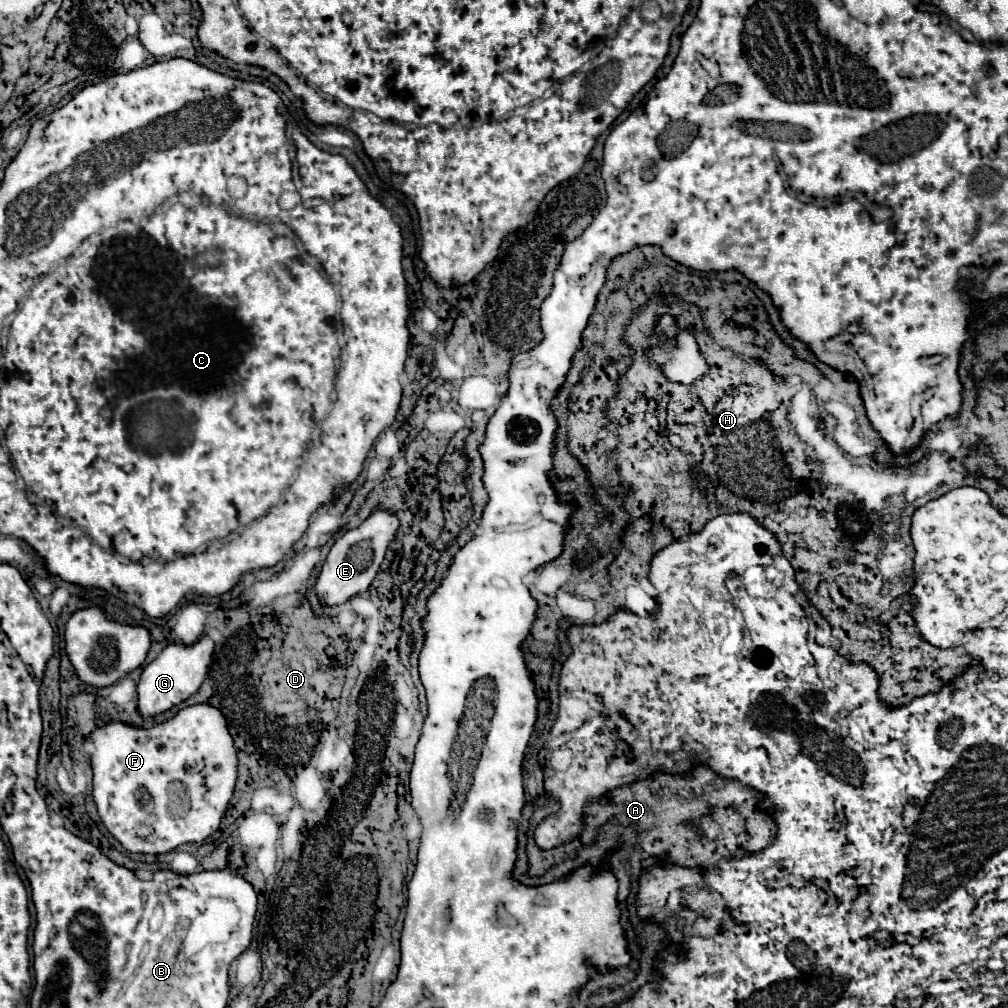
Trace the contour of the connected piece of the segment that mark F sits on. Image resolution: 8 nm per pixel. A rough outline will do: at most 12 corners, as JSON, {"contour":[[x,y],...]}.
{"contour":[[211,704],[85,736],[93,800],[135,854],[203,842],[237,782]]}

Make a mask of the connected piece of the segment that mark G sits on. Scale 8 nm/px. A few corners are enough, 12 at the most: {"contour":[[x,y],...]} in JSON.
{"contour":[[215,642],[167,644],[143,668],[139,712],[161,714],[203,682]]}

